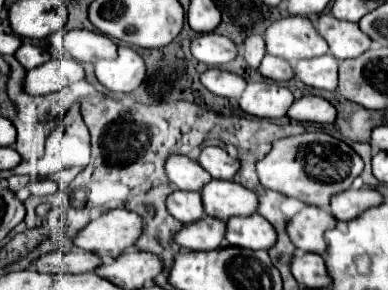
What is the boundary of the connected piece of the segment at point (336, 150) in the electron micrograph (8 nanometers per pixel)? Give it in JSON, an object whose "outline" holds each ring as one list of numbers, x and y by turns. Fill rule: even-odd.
{"outline":[[304,132,272,142,272,150,256,162,256,174,264,188,276,190,284,196,298,198,304,204,326,206,334,194,350,188,352,180,362,172,362,158,342,140,326,132]]}

